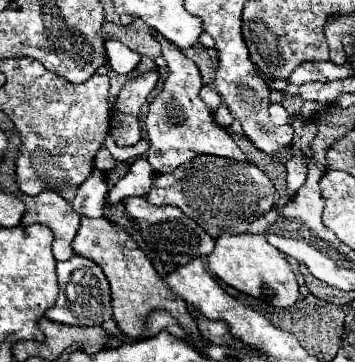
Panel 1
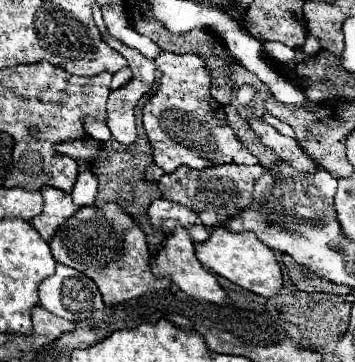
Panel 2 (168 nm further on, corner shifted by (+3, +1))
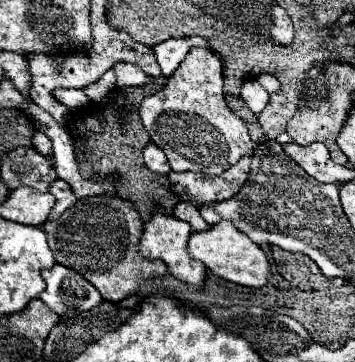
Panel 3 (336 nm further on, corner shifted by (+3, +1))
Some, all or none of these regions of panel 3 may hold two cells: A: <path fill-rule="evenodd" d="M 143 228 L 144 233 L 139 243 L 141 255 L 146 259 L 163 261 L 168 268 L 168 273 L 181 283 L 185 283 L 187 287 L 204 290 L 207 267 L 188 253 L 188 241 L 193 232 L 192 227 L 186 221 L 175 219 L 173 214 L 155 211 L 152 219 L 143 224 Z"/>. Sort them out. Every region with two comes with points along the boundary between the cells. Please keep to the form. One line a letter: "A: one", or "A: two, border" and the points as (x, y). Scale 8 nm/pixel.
A: one

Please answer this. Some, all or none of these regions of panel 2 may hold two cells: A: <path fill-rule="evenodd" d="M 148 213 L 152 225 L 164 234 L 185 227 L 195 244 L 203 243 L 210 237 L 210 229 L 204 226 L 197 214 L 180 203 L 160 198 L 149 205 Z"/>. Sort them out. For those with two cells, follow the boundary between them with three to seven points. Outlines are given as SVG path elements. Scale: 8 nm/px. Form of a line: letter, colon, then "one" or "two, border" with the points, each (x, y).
A: one

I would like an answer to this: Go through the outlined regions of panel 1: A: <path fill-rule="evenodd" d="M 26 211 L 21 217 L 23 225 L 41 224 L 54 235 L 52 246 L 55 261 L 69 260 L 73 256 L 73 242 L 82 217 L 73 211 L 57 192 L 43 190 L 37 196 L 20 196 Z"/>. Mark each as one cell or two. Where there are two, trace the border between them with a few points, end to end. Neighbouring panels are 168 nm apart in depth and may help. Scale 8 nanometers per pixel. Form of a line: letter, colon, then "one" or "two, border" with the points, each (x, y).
A: one

